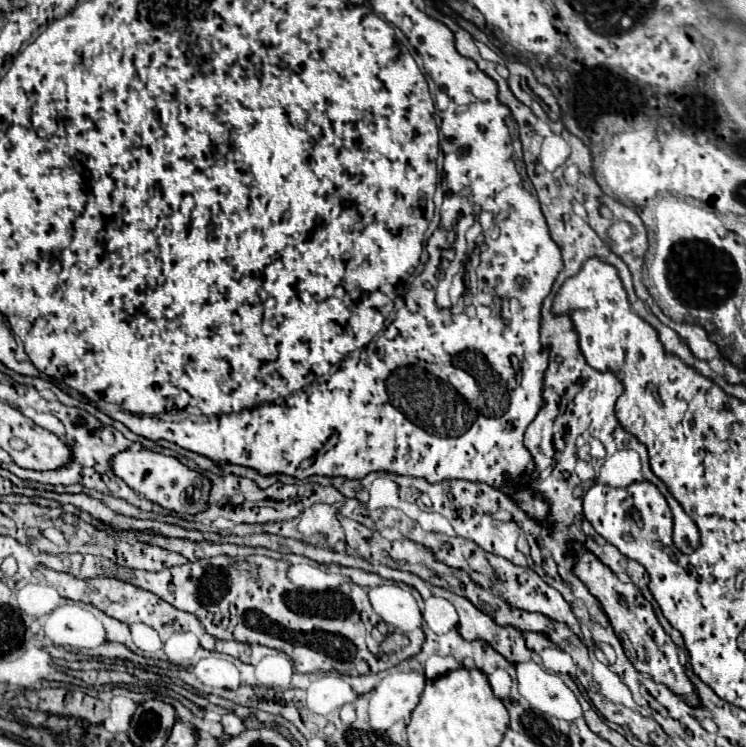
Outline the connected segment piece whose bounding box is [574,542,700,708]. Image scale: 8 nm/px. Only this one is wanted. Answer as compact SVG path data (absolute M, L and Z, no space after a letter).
M574 542L574 550L578 556L578 564L574 566L574 574L588 586L588 590L600 600L616 636L620 638L624 652L628 656L628 660L634 664L634 668L638 672L648 674L652 680L656 680L658 684L664 684L666 688L670 688L670 692L674 692L676 696L680 696L688 706L700 706L700 698L698 692L694 688L694 684L688 680L686 668L680 664L678 660L678 650L676 644L672 642L672 638L662 630L652 604L640 594L640 590L634 584L624 584L616 578L616 574L604 566L594 554L590 554L582 544Z

